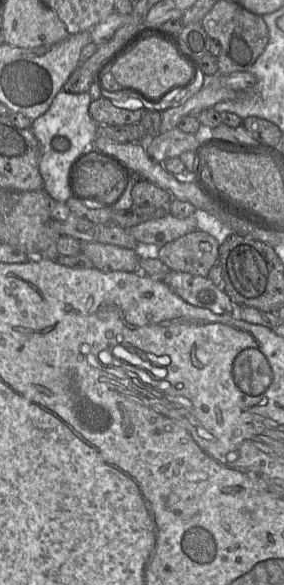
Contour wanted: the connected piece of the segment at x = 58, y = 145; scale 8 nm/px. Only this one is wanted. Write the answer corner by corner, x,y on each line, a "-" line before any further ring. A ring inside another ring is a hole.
61,90
53,99
49,109
33,120
30,127
40,145
39,172
43,179
43,190
53,201
65,203
73,197
70,185
71,169
80,157
93,147
99,124
89,113
92,101
88,92
69,93

